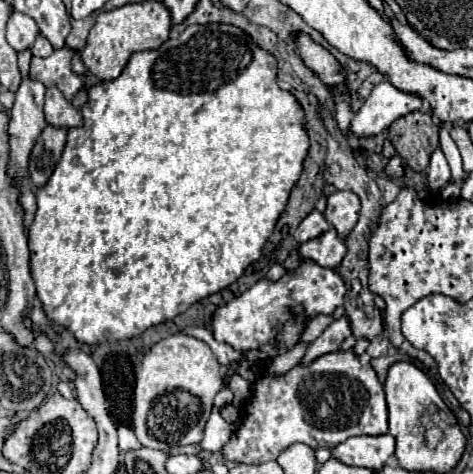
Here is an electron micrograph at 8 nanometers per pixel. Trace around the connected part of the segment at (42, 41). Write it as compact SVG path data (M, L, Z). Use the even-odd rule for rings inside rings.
M38 35L38 39L36 39L36 43L34 43L34 47L32 47L32 53L36 55L36 57L48 57L48 55L52 55L52 45L50 45L50 41L44 37L44 35Z

